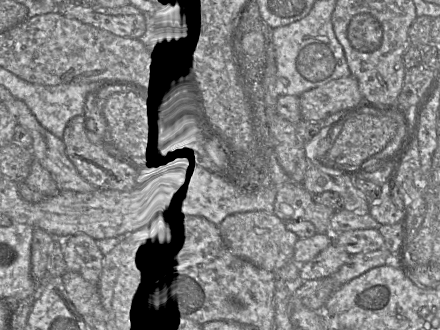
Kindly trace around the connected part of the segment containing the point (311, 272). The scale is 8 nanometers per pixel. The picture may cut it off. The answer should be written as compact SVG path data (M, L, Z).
M331 244L315 258L300 265L300 277L304 281L330 277L348 262L350 256L344 248Z

